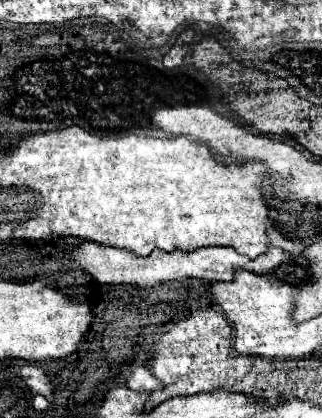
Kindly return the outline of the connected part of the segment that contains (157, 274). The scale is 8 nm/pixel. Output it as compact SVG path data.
M82 243L78 247L76 263L80 269L86 269L98 283L110 283L110 285L134 283L134 285L146 287L146 285L158 285L164 281L182 281L186 277L198 277L198 279L206 279L206 281L232 281L234 269L246 269L256 275L266 275L290 259L292 259L292 255L278 247L268 247L268 251L256 259L238 255L232 247L200 247L200 249L192 249L192 251L154 249L148 257L136 257L136 253L132 253L128 249L100 247L96 243Z

